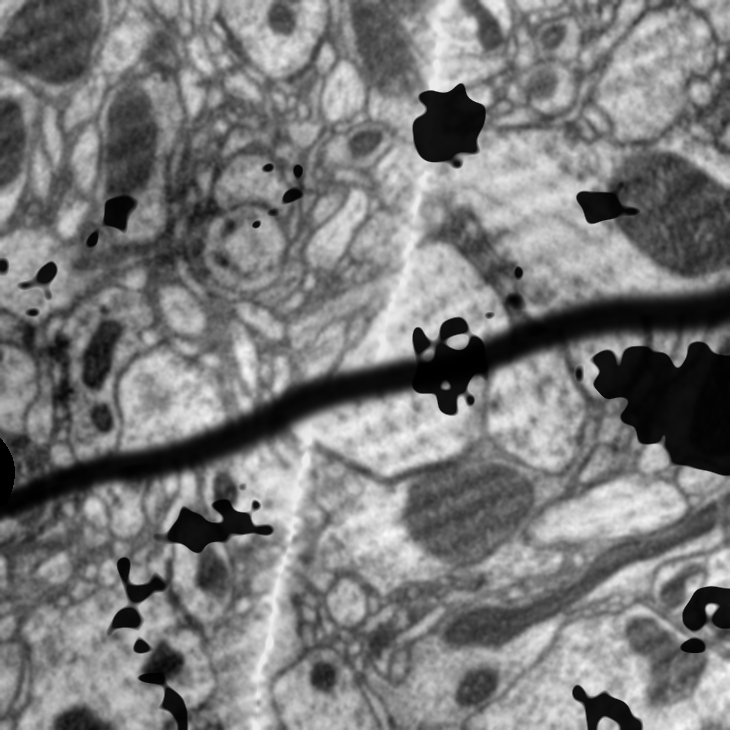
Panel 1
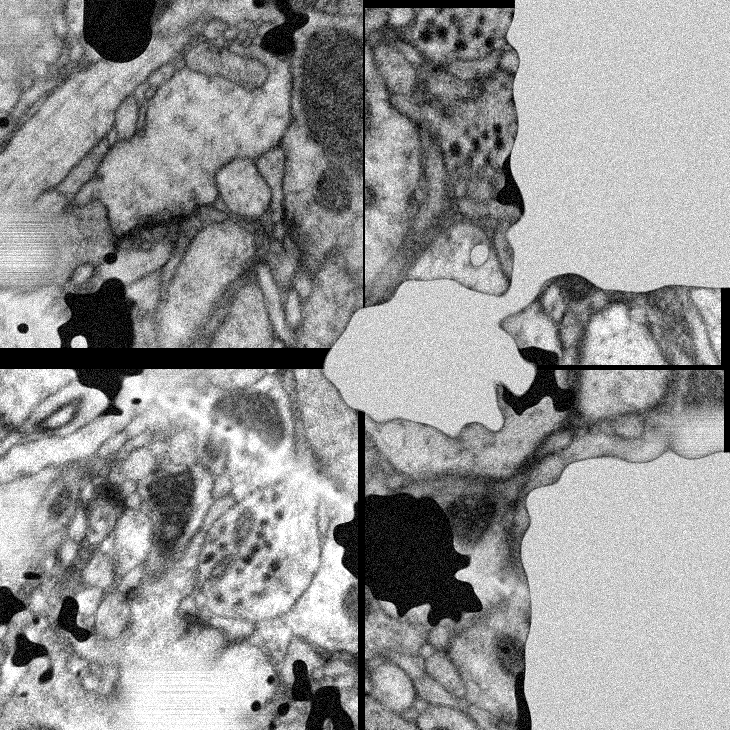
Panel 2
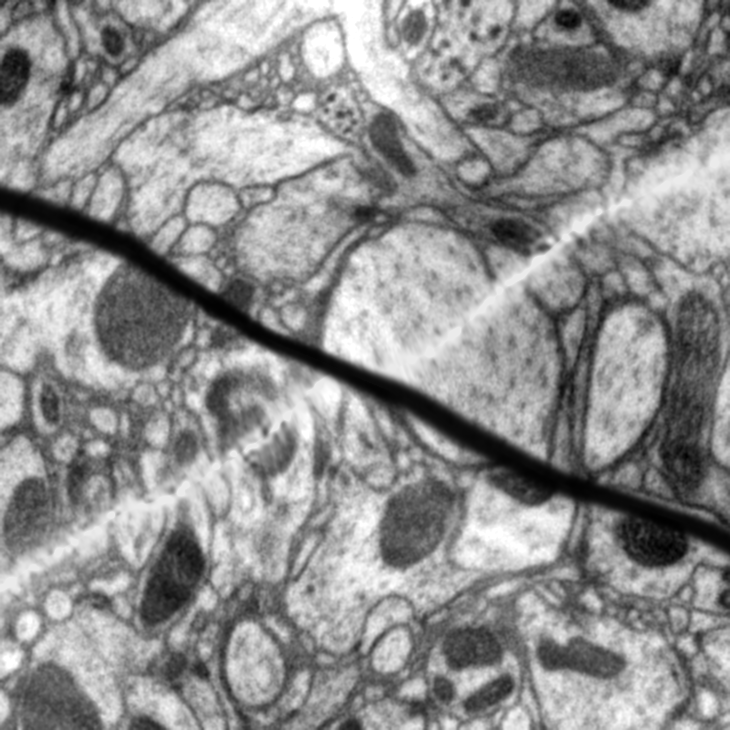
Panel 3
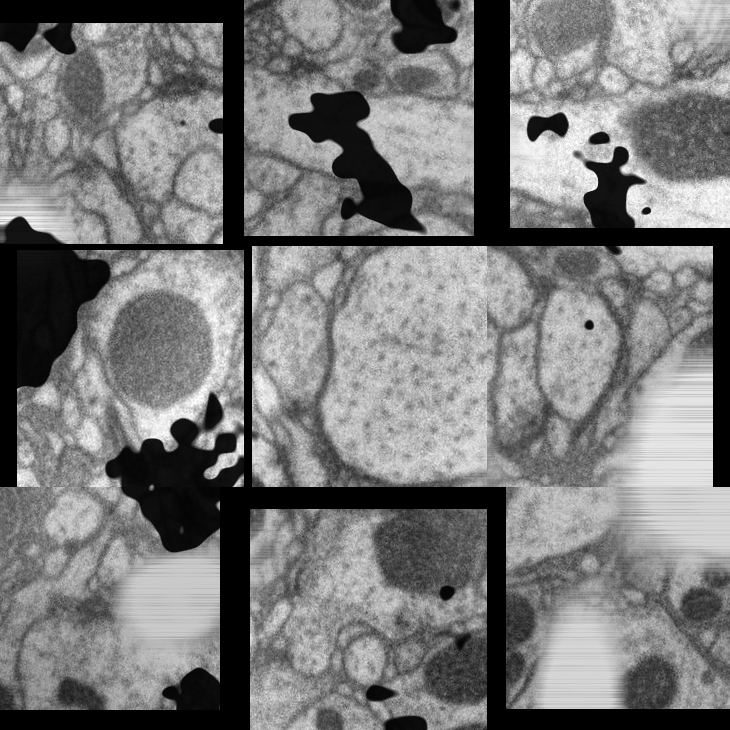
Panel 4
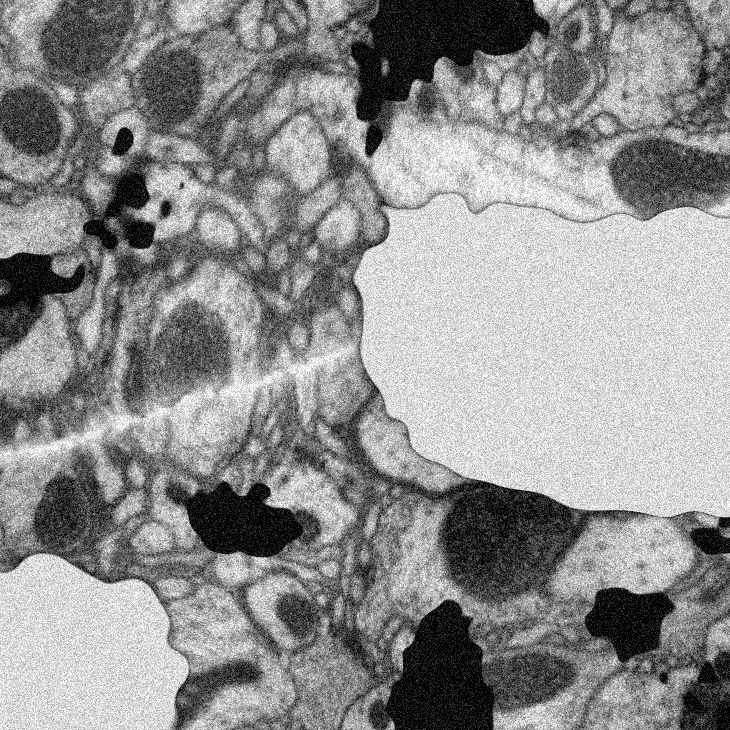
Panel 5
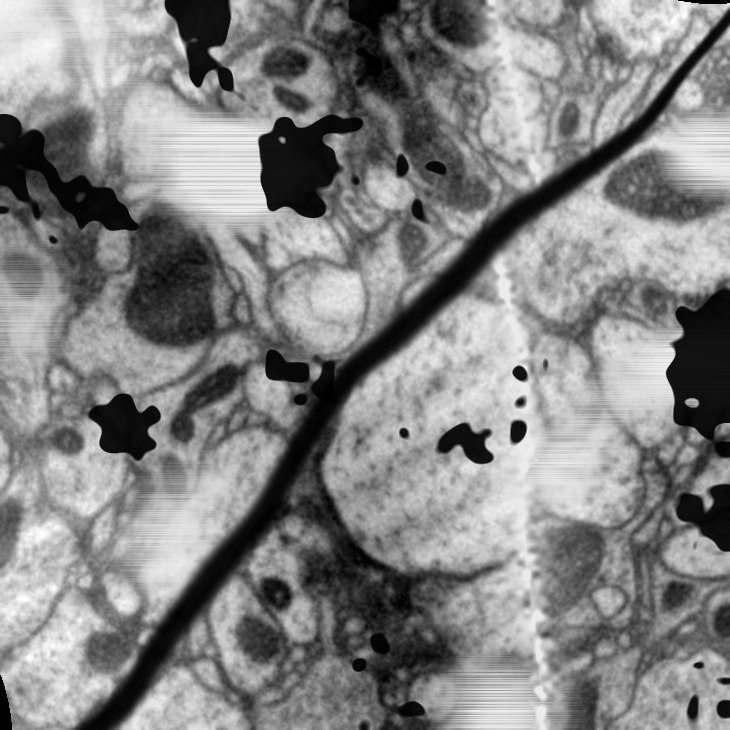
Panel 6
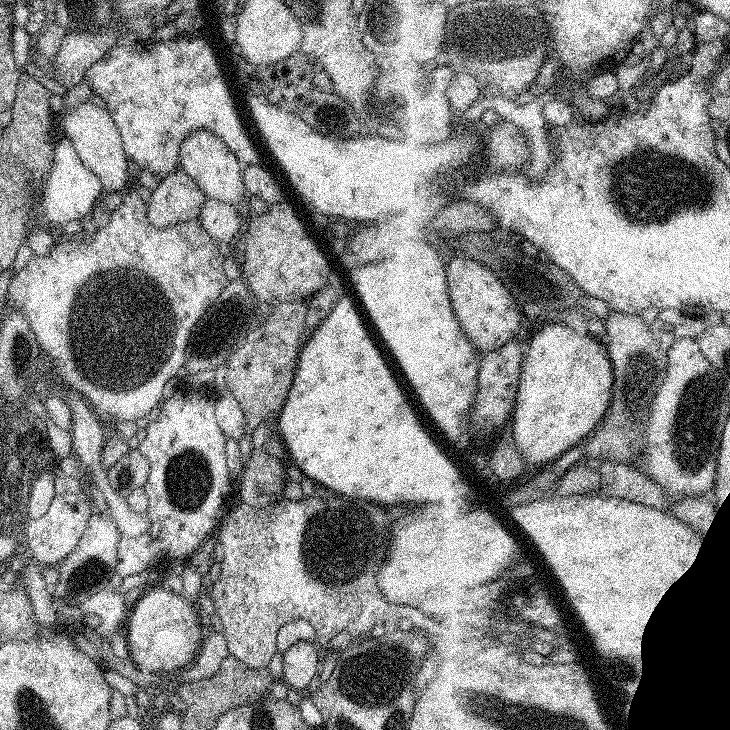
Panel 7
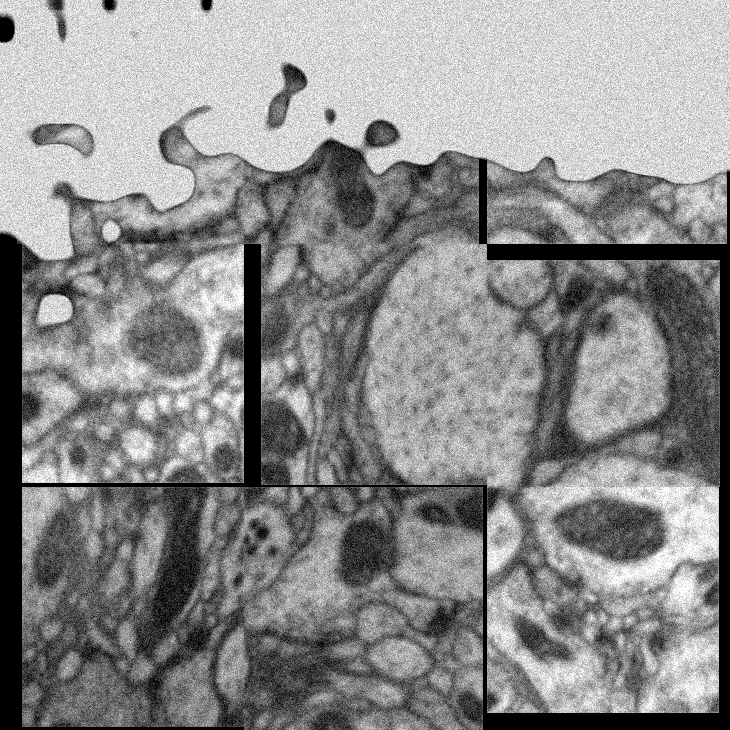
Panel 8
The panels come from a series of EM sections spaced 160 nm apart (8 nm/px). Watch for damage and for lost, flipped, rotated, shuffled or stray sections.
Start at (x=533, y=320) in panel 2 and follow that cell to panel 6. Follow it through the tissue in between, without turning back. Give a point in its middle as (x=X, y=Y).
(x=433, y=463)

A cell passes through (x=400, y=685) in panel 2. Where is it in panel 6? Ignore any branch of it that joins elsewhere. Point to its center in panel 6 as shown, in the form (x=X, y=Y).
(x=432, y=697)

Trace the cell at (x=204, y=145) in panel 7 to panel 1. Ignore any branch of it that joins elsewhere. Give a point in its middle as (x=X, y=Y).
(x=249, y=178)

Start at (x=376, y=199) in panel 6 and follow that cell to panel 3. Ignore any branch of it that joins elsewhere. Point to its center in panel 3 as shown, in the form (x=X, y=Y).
(x=321, y=49)

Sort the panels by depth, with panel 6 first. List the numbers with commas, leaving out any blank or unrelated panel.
6, 1, 5, 4, 7, 3, 8, 2

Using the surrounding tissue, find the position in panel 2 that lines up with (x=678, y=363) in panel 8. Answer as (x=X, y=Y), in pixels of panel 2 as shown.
(x=657, y=354)

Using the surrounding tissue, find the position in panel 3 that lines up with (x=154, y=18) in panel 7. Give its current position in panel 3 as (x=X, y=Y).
(x=177, y=83)

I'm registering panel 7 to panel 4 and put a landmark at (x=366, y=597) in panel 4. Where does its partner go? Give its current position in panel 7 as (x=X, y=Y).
(x=301, y=587)

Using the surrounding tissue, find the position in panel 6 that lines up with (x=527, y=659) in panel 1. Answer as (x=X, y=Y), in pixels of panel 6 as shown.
(x=614, y=713)

